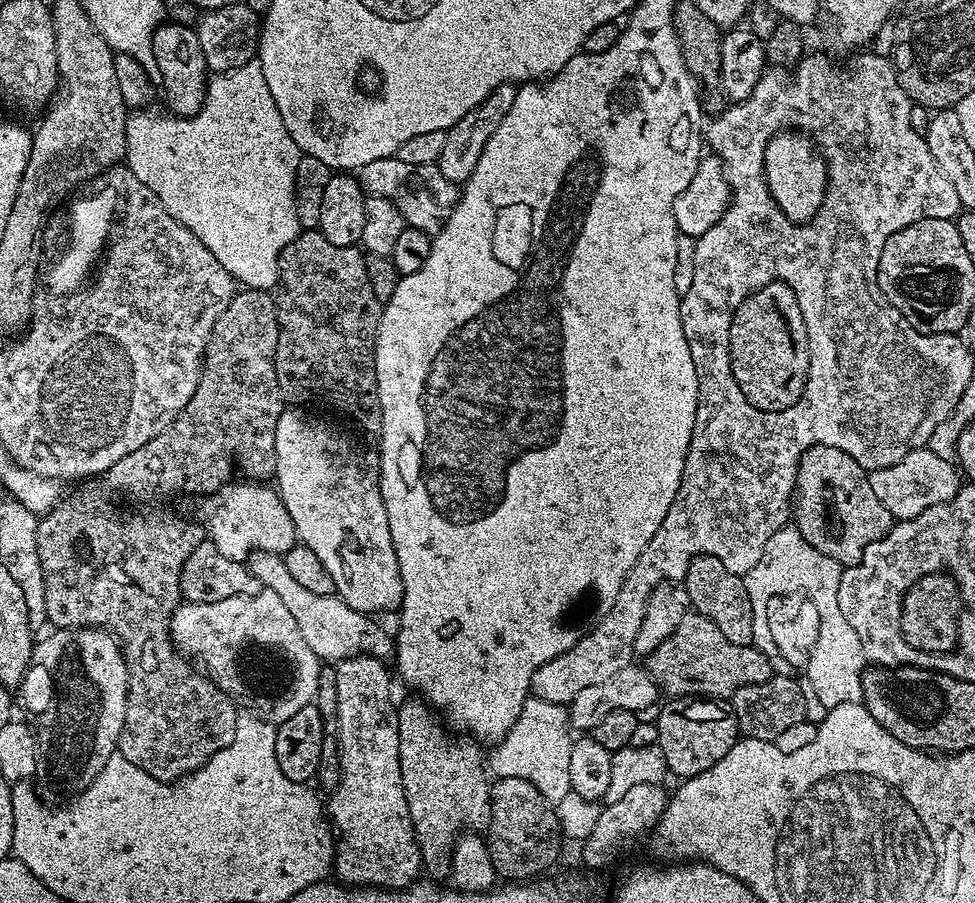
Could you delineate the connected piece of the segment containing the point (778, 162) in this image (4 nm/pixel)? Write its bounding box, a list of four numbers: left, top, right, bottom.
[762,130,828,224]

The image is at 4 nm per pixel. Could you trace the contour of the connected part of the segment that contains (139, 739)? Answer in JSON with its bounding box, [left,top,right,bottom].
[38,488,238,782]

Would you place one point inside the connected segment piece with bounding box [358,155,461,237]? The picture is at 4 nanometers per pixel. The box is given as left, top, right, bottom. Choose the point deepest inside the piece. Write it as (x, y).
(424, 196)

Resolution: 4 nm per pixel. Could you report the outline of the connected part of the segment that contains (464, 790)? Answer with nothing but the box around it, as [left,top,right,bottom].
[398,700,492,882]

